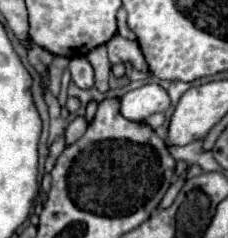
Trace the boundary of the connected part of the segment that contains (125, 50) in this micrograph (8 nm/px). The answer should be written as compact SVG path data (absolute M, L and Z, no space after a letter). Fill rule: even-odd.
M114 36L108 44L108 58L112 64L118 64L118 62L130 62L136 70L142 70L142 72L148 72L146 68L146 60L140 52L140 48L136 46L136 40L126 40L122 36ZM126 44L132 44L132 46L126 46Z

